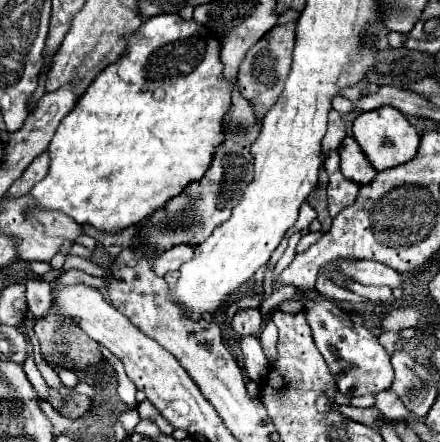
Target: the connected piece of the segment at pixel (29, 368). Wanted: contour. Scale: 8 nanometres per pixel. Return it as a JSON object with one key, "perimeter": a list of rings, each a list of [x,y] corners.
{"perimeter":[[[23,322],[18,326],[18,330],[21,333],[24,333],[24,336],[26,337],[27,341],[27,357],[22,365],[23,370],[26,373],[28,380],[34,387],[39,397],[41,399],[44,399],[49,394],[50,388],[48,387],[46,381],[44,380],[41,373],[37,369],[37,366],[34,361],[33,345],[30,339],[28,338],[28,335],[26,333],[26,327]]]}

